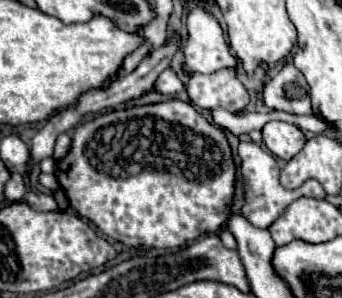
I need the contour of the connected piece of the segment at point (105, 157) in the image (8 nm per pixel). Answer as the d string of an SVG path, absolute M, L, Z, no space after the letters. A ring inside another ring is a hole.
M170 99L164 103L156 103L156 105L142 105L142 107L132 107L132 109L124 109L124 111L112 111L112 113L106 113L102 117L96 117L92 121L78 125L74 131L74 139L72 139L72 147L70 147L68 155L58 161L56 179L62 185L62 189L66 191L70 205L82 217L92 221L108 237L112 237L128 247L144 247L146 245L146 247L156 247L156 249L168 249L168 247L180 247L180 245L192 243L200 235L210 235L210 233L220 231L220 227L224 225L224 221L228 217L230 201L234 195L234 173L236 173L236 167L234 167L232 153L230 153L224 131L220 127L216 127L214 123L206 121L190 103Z

